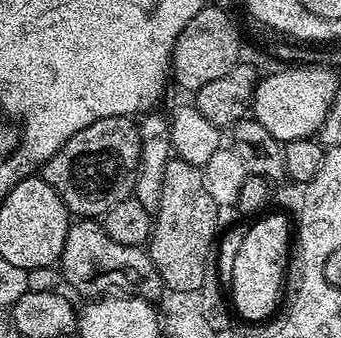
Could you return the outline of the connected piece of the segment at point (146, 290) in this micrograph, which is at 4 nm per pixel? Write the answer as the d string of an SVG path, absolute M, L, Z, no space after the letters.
M78 219L71 224L68 239L64 239L64 251L60 258L60 273L65 284L67 281L76 292L83 293L86 299L97 299L111 295L133 295L154 303L164 293L160 271L156 271L149 252L140 245L116 243L116 239L112 239L112 235L108 235L101 224L94 219Z

